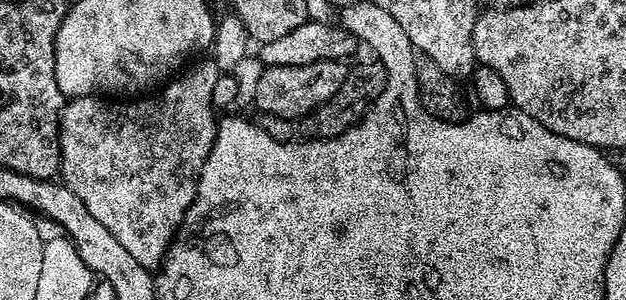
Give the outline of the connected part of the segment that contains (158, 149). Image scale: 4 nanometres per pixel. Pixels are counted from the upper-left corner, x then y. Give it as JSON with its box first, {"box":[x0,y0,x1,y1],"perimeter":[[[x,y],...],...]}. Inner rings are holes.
{"box":[59,59,219,270],"perimeter":[[[212,59],[200,60],[196,61],[198,64],[194,68],[186,67],[180,74],[174,75],[164,85],[166,88],[158,96],[146,95],[141,98],[146,98],[146,100],[141,100],[138,104],[112,104],[109,101],[112,99],[102,98],[100,95],[74,96],[66,103],[65,109],[61,111],[61,130],[59,133],[61,141],[60,183],[66,184],[75,194],[75,198],[79,198],[83,202],[83,206],[87,206],[87,211],[101,225],[107,226],[107,230],[111,230],[111,238],[115,238],[115,242],[119,242],[119,246],[123,246],[123,250],[127,250],[127,254],[131,254],[131,258],[135,258],[135,262],[139,262],[139,266],[150,270],[160,269],[161,261],[165,259],[169,246],[173,243],[173,234],[183,222],[183,218],[195,198],[199,174],[203,170],[203,162],[207,162],[207,154],[211,154],[211,146],[215,142],[218,117],[215,115],[215,109],[212,104],[212,90],[215,89],[219,69]]]}

